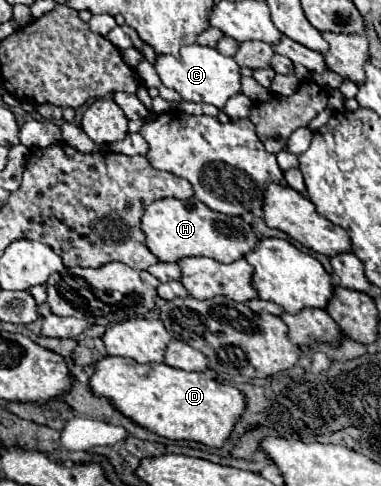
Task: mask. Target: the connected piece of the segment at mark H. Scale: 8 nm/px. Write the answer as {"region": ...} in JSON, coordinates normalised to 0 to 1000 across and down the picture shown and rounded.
{"region":[[[430,407],[394,420],[373,444],[373,473],[383,481],[383,506],[394,519],[425,539],[467,539],[488,527],[541,527],[588,543],[619,539],[661,519],[682,490],[672,486],[656,461],[640,461],[635,449],[583,444],[577,436],[551,436],[520,412],[467,412],[467,407]]]}

